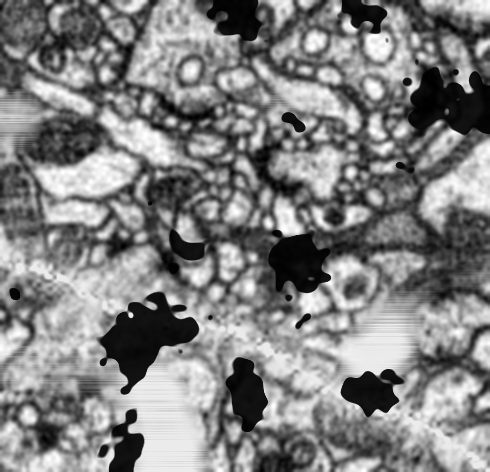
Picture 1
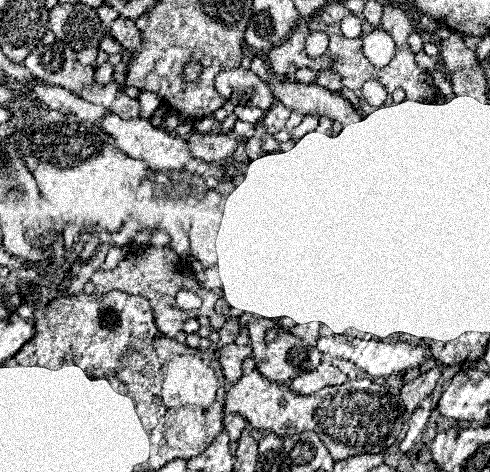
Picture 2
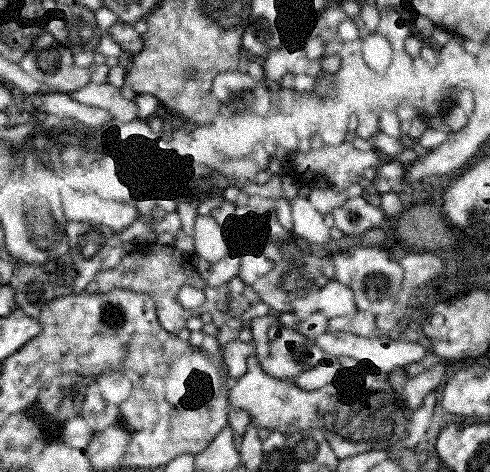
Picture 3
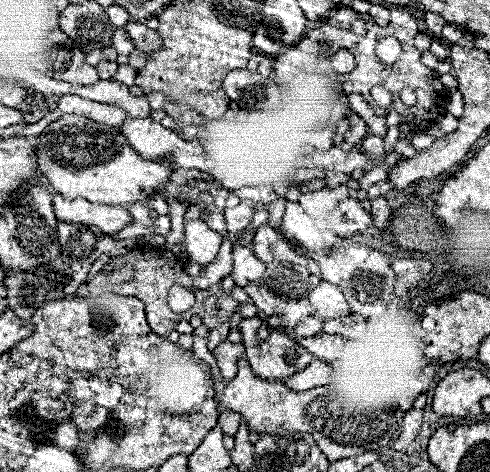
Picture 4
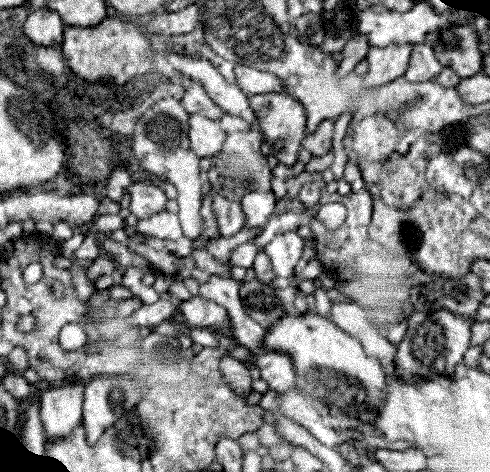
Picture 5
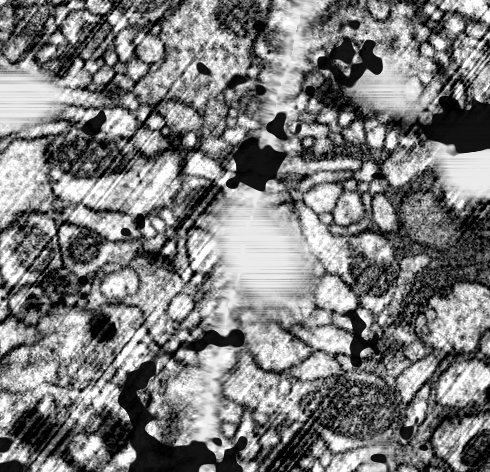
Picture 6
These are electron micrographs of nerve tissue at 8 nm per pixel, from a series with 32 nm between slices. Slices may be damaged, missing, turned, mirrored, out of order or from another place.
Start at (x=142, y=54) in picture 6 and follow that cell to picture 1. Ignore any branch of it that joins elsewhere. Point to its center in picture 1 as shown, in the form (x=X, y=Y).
(x=122, y=30)

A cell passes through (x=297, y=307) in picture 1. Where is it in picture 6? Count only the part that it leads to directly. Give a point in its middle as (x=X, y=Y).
(x=333, y=294)

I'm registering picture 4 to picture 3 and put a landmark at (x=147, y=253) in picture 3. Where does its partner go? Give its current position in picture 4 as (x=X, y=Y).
(x=137, y=255)

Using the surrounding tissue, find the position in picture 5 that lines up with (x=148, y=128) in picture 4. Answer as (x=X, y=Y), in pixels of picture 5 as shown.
(x=274, y=378)

